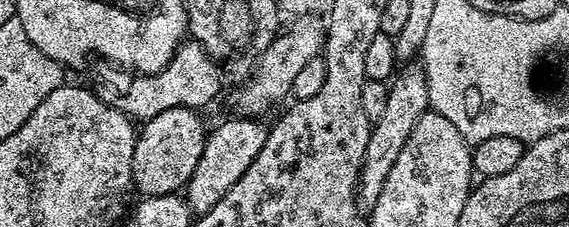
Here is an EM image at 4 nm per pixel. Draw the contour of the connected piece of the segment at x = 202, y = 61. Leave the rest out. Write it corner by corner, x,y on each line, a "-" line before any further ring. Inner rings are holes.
186,40
176,50
166,68
156,74
139,75
130,88
130,114
133,119
145,122
174,107
200,110
218,94
220,84
219,63
207,54
195,40

